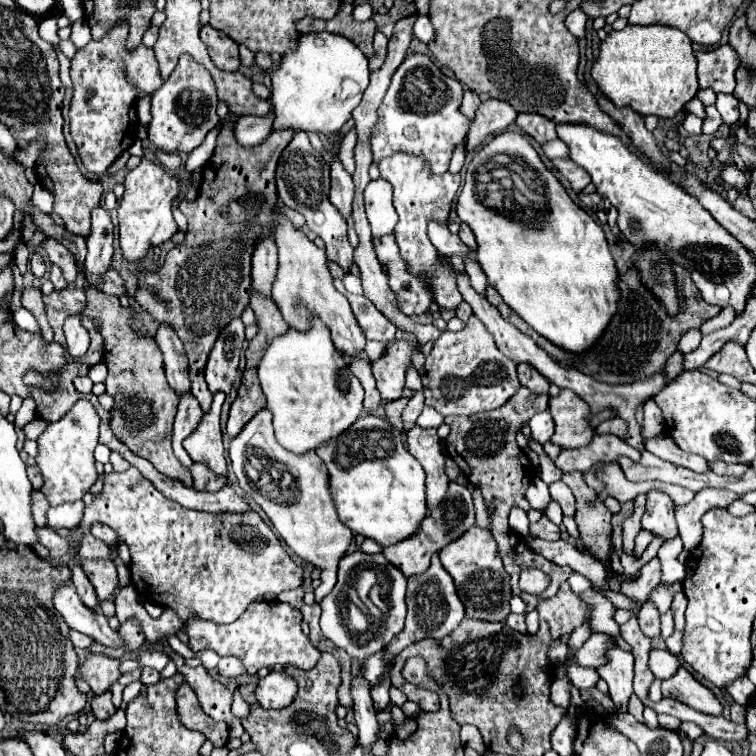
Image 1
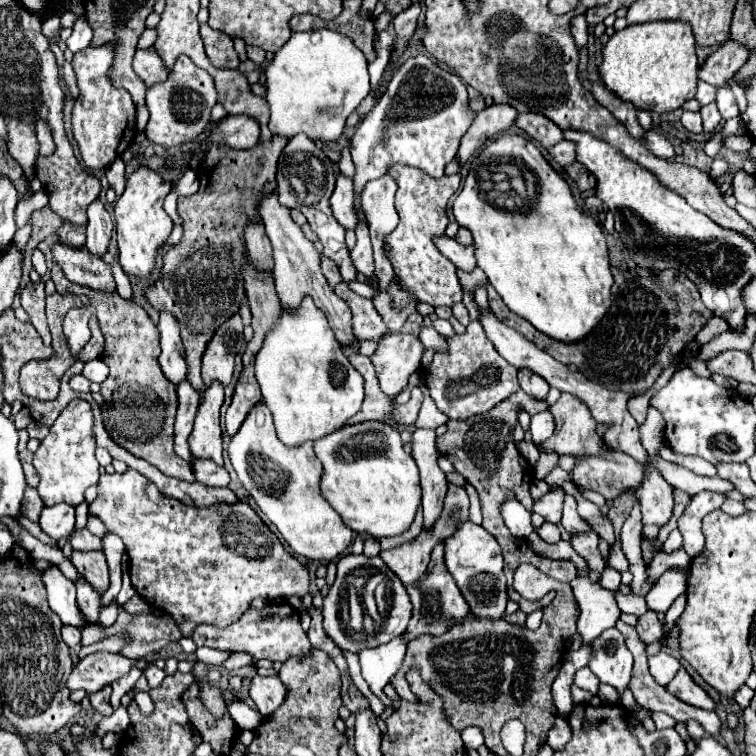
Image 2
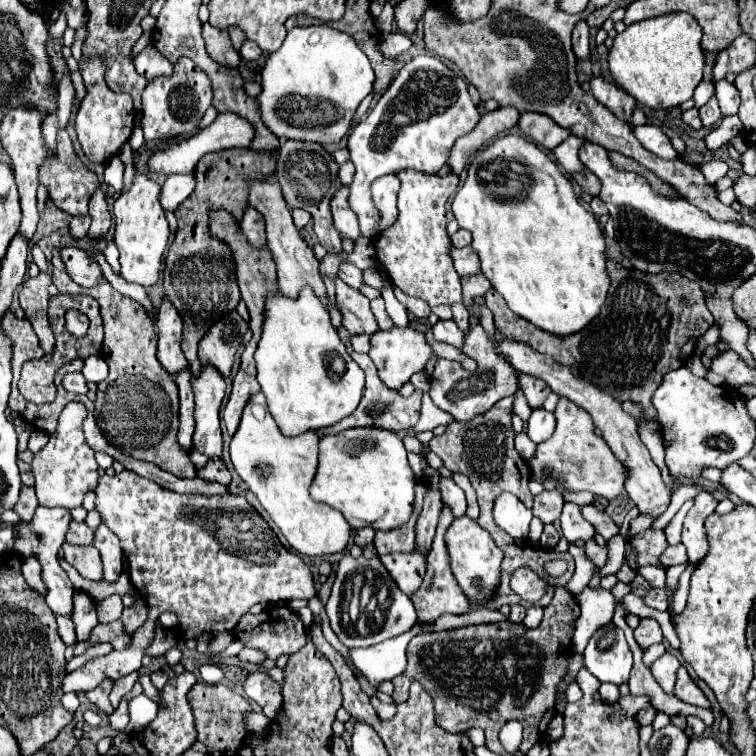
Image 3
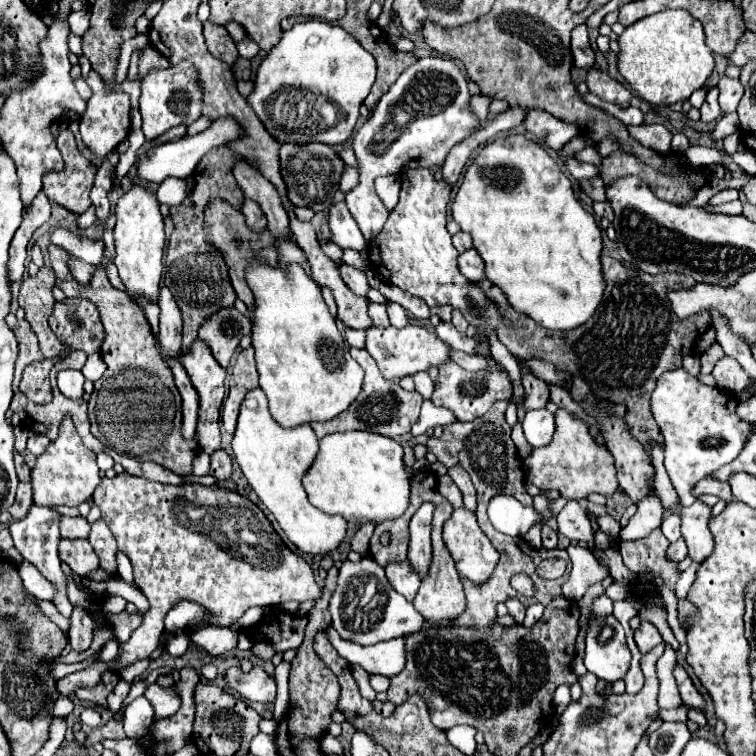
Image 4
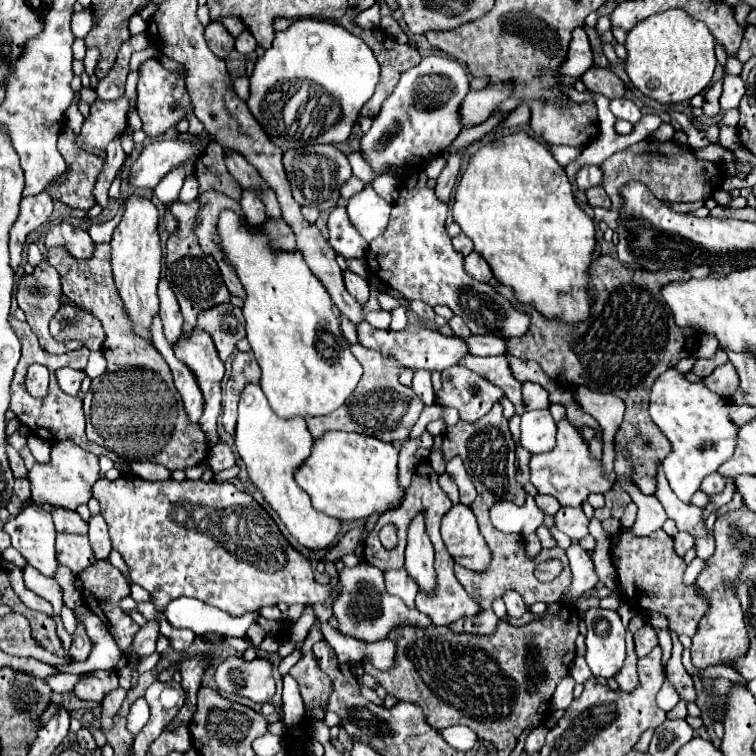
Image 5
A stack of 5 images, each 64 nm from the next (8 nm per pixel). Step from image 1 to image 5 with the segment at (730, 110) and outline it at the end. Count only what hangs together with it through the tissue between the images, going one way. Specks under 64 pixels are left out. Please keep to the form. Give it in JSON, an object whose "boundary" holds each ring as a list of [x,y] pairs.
{"boundary":[[[724,76],[722,78],[722,96],[720,96],[722,110],[738,108],[744,92],[746,92],[746,86],[740,76]]]}

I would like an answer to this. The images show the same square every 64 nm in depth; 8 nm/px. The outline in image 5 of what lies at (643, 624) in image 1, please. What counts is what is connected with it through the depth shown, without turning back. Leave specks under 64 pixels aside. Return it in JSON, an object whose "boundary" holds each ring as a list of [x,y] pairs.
{"boundary":[[[644,624],[636,634],[634,634],[634,644],[636,644],[636,654],[642,658],[646,656],[654,646],[658,646],[658,636],[650,624]]]}

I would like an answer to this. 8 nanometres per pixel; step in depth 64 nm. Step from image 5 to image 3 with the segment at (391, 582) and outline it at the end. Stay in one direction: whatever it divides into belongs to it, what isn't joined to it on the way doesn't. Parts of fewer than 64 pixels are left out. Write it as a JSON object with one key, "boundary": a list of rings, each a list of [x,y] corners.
{"boundary":[[[420,550],[394,552],[394,554],[382,556],[380,560],[404,594],[412,596],[416,592],[416,588],[420,588],[424,570],[426,570],[426,554],[424,552],[420,552]]]}

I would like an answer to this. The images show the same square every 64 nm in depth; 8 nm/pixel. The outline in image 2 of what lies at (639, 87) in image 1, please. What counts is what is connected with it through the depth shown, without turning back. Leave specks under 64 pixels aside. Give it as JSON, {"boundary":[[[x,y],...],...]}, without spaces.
{"boundary":[[[646,22],[626,26],[610,36],[602,48],[602,64],[598,76],[602,84],[622,102],[634,104],[638,110],[672,112],[686,100],[694,98],[698,84],[696,38],[684,22]]]}

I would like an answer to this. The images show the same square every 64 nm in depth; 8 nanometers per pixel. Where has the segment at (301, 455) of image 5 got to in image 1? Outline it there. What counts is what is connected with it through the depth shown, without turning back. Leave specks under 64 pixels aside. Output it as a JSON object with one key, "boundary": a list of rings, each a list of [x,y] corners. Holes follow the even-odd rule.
{"boundary":[[[270,410],[258,412],[230,442],[232,470],[238,484],[268,514],[276,532],[296,556],[322,570],[320,586],[314,590],[316,602],[332,592],[336,584],[338,562],[350,548],[354,534],[338,520],[338,512],[328,488],[326,464],[316,454],[298,456],[282,448],[274,438]],[[286,478],[286,480],[284,480]]]}

